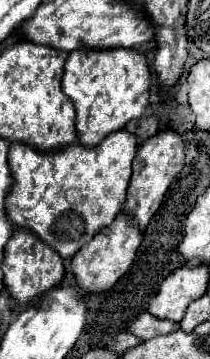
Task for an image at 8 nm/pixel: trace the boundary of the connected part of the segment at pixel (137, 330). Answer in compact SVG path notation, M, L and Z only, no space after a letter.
M141 313L135 321L127 325L127 331L139 339L153 339L157 335L167 335L175 329L179 329L179 323L155 319L151 313Z

